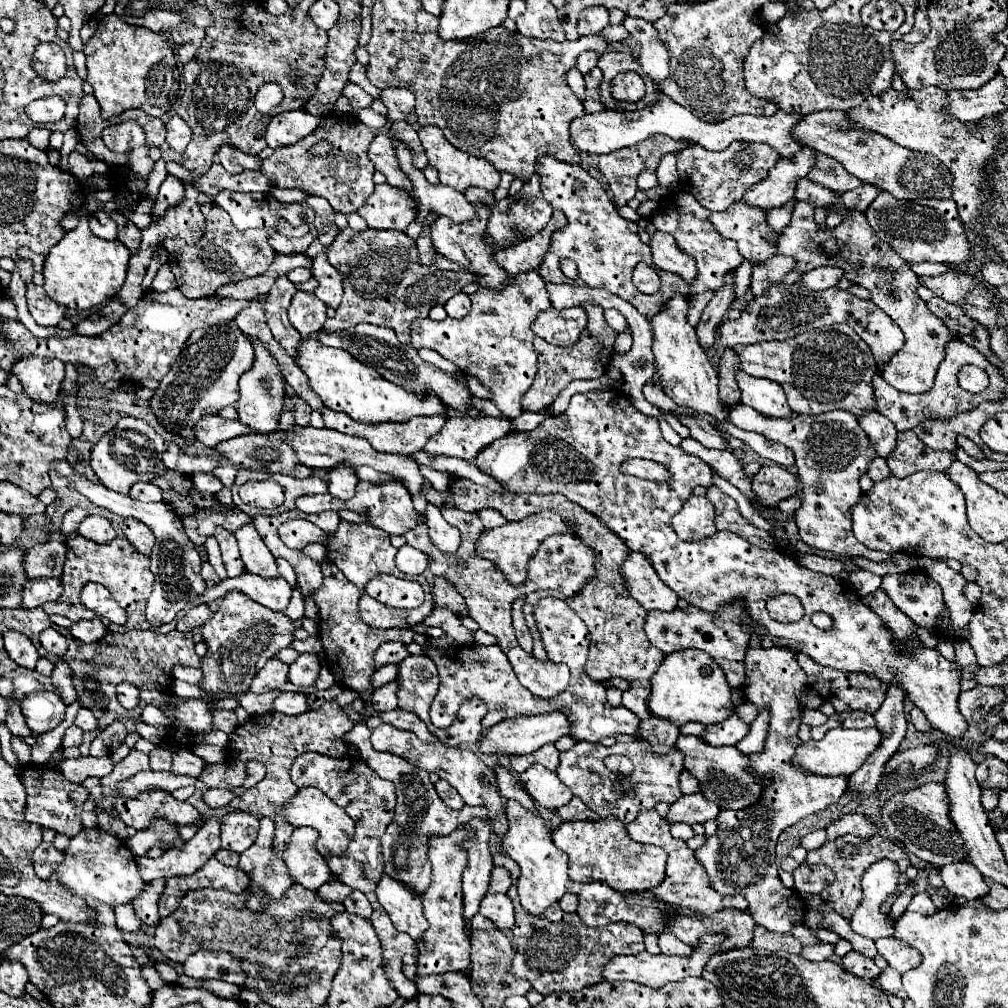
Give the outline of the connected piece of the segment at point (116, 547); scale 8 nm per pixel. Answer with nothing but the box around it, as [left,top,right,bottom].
[42,533,154,633]

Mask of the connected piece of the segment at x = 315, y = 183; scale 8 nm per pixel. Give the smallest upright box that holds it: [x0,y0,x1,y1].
[260,115,376,213]

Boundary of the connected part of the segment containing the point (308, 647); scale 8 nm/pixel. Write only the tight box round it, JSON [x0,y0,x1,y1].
[202,593,322,693]

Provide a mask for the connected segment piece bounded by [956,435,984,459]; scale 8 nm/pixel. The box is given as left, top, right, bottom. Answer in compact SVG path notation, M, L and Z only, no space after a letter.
M958 435L958 437L956 437L956 443L958 443L970 457L974 457L974 459L984 459L984 457L982 457L982 451L980 451L966 435Z

